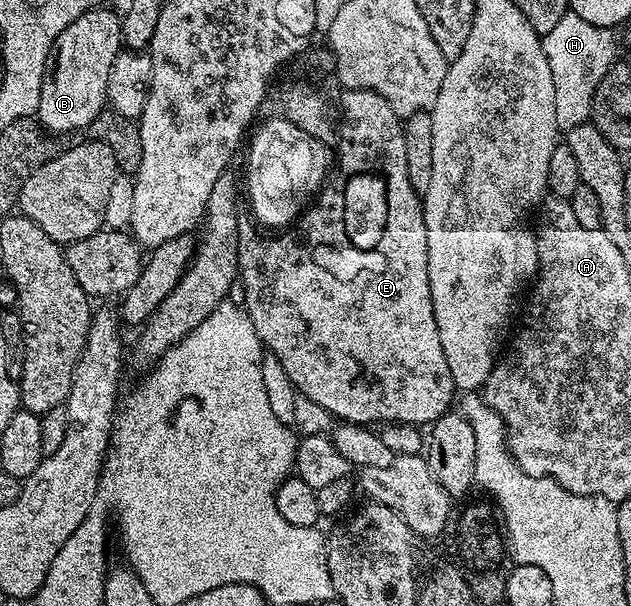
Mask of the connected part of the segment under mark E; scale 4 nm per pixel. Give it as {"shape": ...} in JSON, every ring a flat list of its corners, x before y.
{"shape":[[343,89,339,97,339,121,337,117,337,146,339,145,339,166,334,166,333,172,326,178,325,184,318,190,317,196,313,203,308,204,302,210,301,216,286,231,280,232,280,237,271,237,266,241,263,237,258,237,253,230,244,228,239,238,239,275,238,280,243,281,243,298,242,304,247,310,247,317,253,323,253,327,257,331,260,341,263,342,264,350,270,356,276,357,281,363,281,367,285,367,285,375,289,375,289,379,295,384,296,390,304,398,308,397,315,405,320,405,327,413,333,413,339,417,342,422,353,425,374,426,374,421,378,423,390,423,393,421,404,421,410,425,426,426,428,423,442,417,444,413,452,408,453,402,457,397,457,390,453,383,453,375,449,375,449,363,445,363,445,347,441,347,441,335,437,335,437,319,433,315,433,295,429,287,429,251,427,250,427,236,425,235,425,219,423,218,423,202,420,194,413,191,413,187,409,183,409,170,405,168,405,135,403,134,403,121,393,111,393,107,389,107,389,103,385,99,381,99,381,95,377,95,368,89]]}

